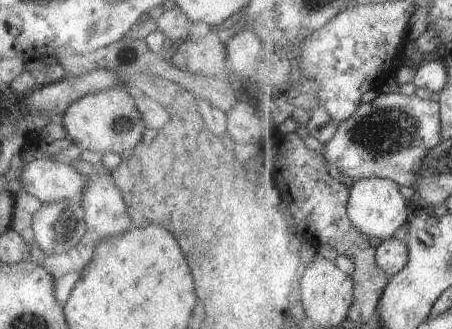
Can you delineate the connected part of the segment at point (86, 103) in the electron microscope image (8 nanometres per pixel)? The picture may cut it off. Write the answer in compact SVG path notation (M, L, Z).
M120 86L93 91L79 97L56 121L64 128L71 143L80 150L88 149L102 154L108 152L121 154L124 149L130 149L132 145L138 143L145 129L140 114L136 111L133 98Z

